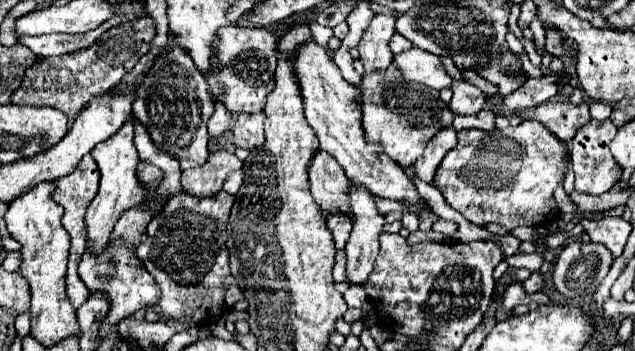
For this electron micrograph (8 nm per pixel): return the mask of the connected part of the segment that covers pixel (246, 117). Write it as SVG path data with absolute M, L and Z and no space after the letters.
M264 112L240 114L234 122L232 132L236 148L260 148L264 144Z

